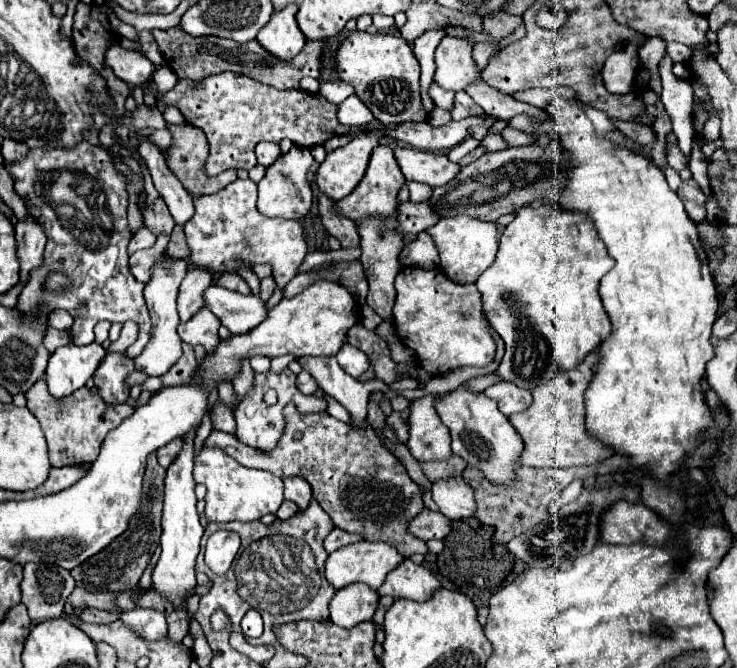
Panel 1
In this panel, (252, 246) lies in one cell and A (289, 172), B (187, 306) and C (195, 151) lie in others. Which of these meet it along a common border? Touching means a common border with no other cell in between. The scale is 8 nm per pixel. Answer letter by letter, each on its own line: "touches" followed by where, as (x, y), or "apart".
A: touches (268, 216)
B: touches (203, 269)
C: touches (214, 192)

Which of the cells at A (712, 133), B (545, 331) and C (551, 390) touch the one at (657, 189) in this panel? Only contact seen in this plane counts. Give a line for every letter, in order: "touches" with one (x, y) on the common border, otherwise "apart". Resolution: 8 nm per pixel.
A: apart
B: touches (604, 274)
C: touches (585, 409)

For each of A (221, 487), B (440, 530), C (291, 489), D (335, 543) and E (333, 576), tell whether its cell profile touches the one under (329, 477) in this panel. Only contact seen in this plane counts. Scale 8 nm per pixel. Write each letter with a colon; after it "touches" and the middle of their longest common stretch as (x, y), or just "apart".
A: touches (242, 464)
B: touches (409, 523)
C: touches (305, 480)
D: touches (350, 532)
E: touches (387, 544)

